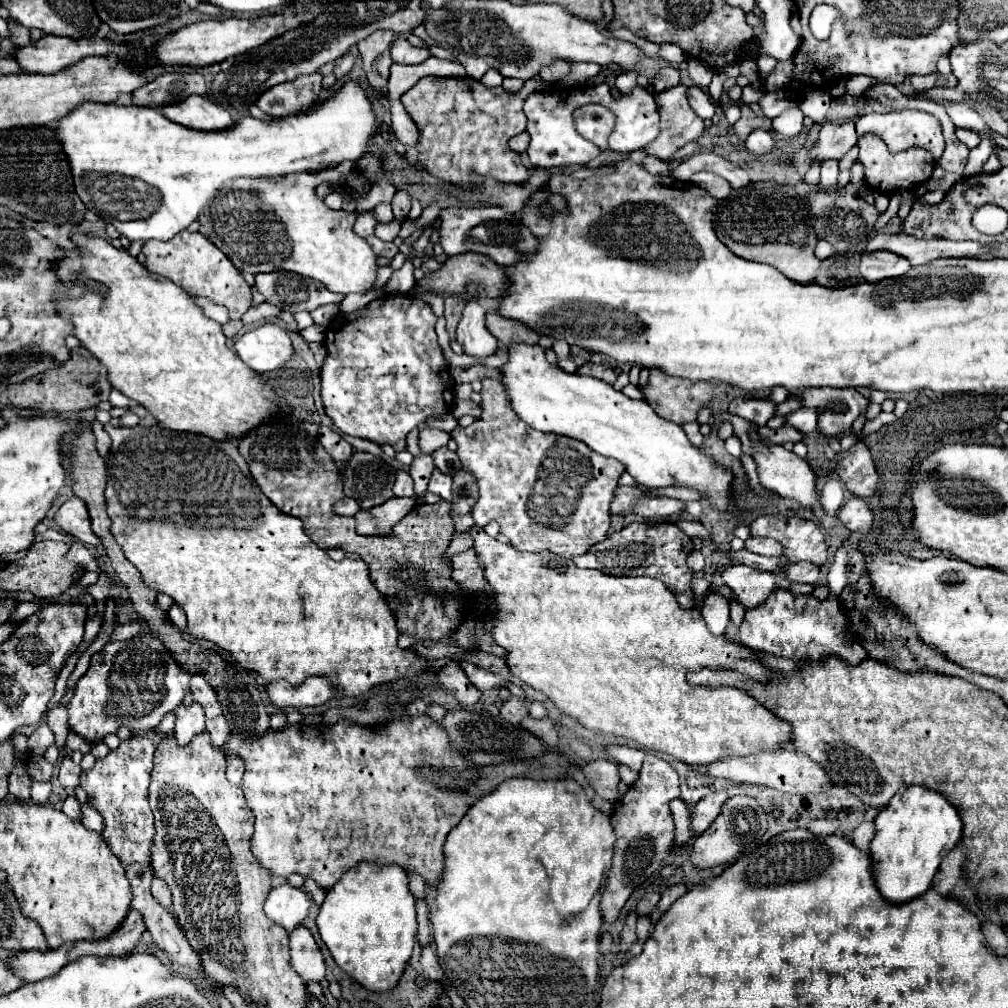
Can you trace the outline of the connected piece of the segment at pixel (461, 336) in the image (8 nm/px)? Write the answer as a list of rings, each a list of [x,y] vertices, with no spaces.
[[[470,300],[464,308],[462,320],[458,324],[458,344],[468,356],[490,356],[498,350],[498,340],[486,330],[484,316],[486,310],[478,304],[478,300]]]

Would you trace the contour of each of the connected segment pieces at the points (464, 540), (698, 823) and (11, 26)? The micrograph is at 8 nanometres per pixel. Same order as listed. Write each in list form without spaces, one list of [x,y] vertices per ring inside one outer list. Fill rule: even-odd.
[[[466,532],[466,536],[456,536],[456,534],[454,534],[454,540],[452,540],[452,544],[450,544],[450,548],[448,548],[446,556],[448,556],[448,558],[452,558],[452,554],[462,552],[462,550],[466,550],[466,548],[470,548],[470,546],[472,546],[470,532]]]
[[[714,792],[714,794],[708,794],[706,798],[702,798],[702,800],[694,806],[694,810],[692,810],[692,814],[690,814],[692,836],[702,834],[702,832],[714,822],[714,818],[718,816],[718,812],[720,812],[720,808],[722,808],[722,804],[724,804],[726,800],[728,800],[728,794],[726,794],[726,792]]]
[[[8,18],[8,30],[10,30],[10,40],[12,40],[16,46],[20,46],[20,48],[32,40],[32,38],[30,38],[30,30],[24,28],[22,24],[18,24],[16,20],[10,20],[10,18]]]

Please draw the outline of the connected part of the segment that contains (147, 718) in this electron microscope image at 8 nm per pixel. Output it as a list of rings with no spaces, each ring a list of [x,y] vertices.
[[[142,634],[126,642],[108,642],[100,652],[92,656],[88,672],[76,682],[74,696],[66,704],[68,724],[74,734],[82,736],[90,744],[98,744],[104,736],[116,734],[120,726],[128,726],[134,734],[144,734],[156,728],[168,712],[172,712],[178,704],[182,704],[182,698],[188,692],[190,692],[190,674],[186,674],[176,664],[172,654],[152,634]]]

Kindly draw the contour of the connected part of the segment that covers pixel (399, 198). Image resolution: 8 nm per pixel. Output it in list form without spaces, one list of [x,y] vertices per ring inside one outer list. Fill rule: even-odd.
[[[400,190],[394,194],[392,198],[392,208],[394,208],[394,218],[396,220],[406,220],[408,212],[410,212],[410,194]]]

